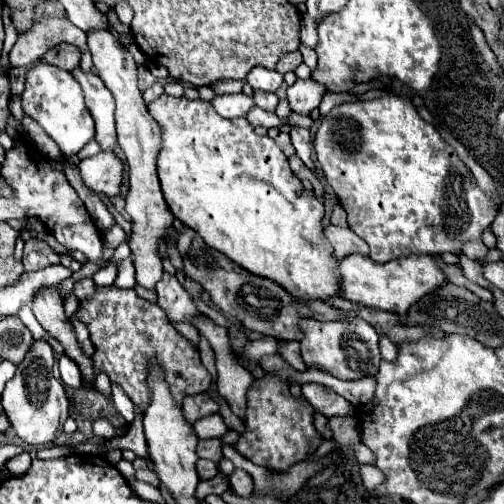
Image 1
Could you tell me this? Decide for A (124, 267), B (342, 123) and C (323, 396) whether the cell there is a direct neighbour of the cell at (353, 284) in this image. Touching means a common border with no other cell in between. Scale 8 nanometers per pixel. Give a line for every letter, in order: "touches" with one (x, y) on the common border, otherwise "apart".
A: apart
B: touches (399, 257)
C: apart

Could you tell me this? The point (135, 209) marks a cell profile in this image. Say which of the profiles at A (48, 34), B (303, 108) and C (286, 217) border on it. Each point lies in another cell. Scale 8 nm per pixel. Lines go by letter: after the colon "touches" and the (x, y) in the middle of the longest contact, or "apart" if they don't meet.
A: touches (89, 50)
B: apart
C: touches (156, 164)

